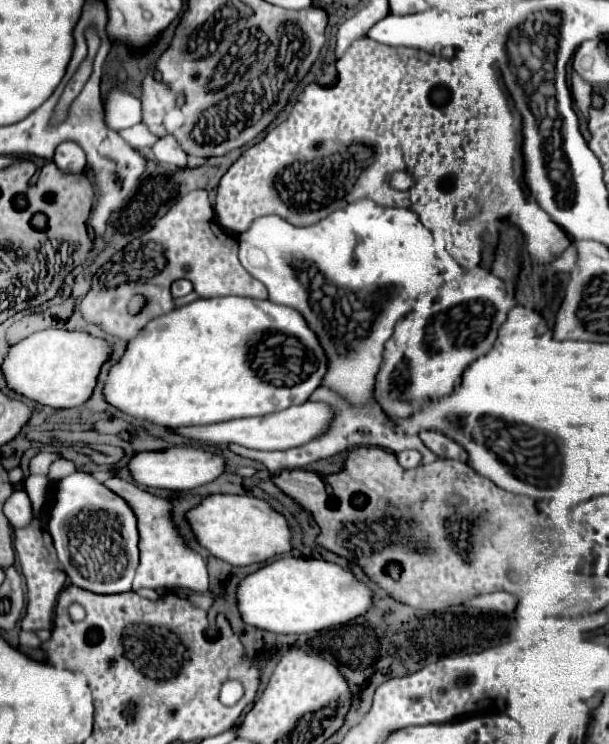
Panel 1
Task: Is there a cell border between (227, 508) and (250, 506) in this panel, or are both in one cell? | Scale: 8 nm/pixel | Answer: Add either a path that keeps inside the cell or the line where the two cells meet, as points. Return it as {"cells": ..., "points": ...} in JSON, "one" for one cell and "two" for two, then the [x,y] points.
{"cells":"one","points":[[239,506]]}

